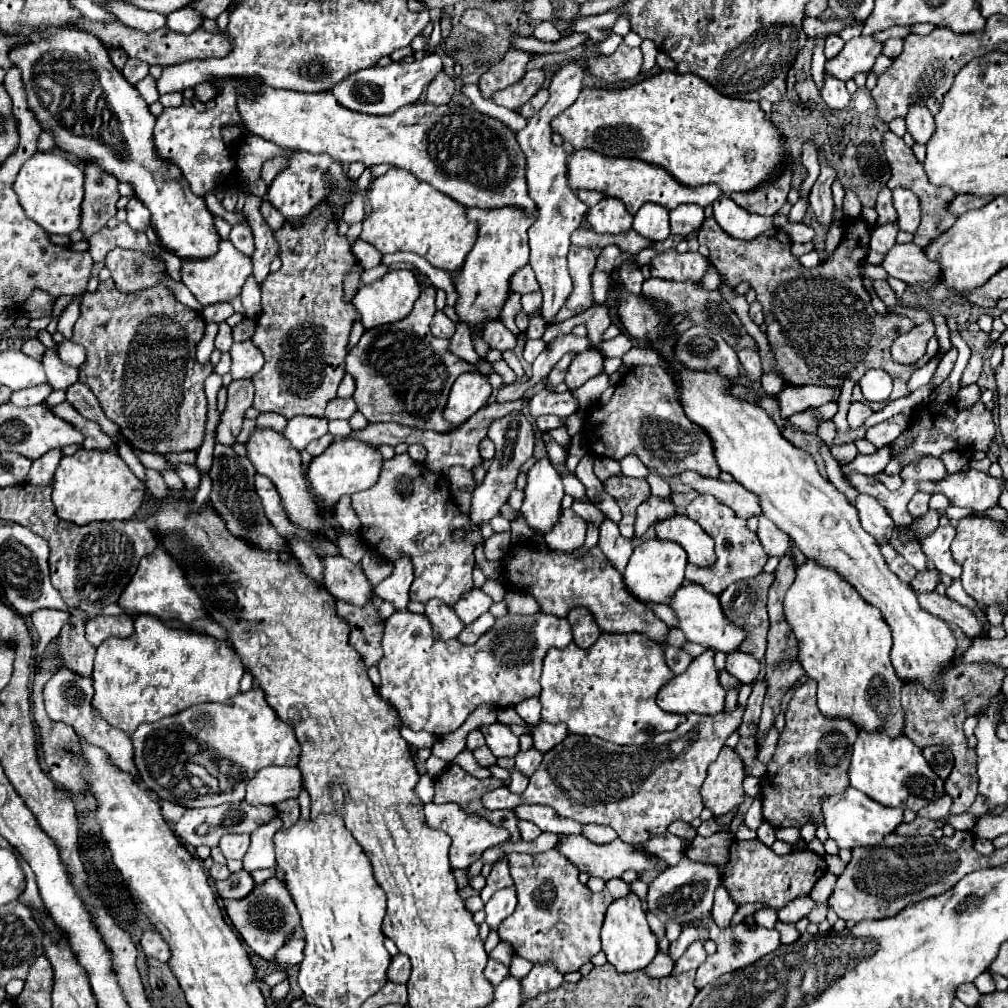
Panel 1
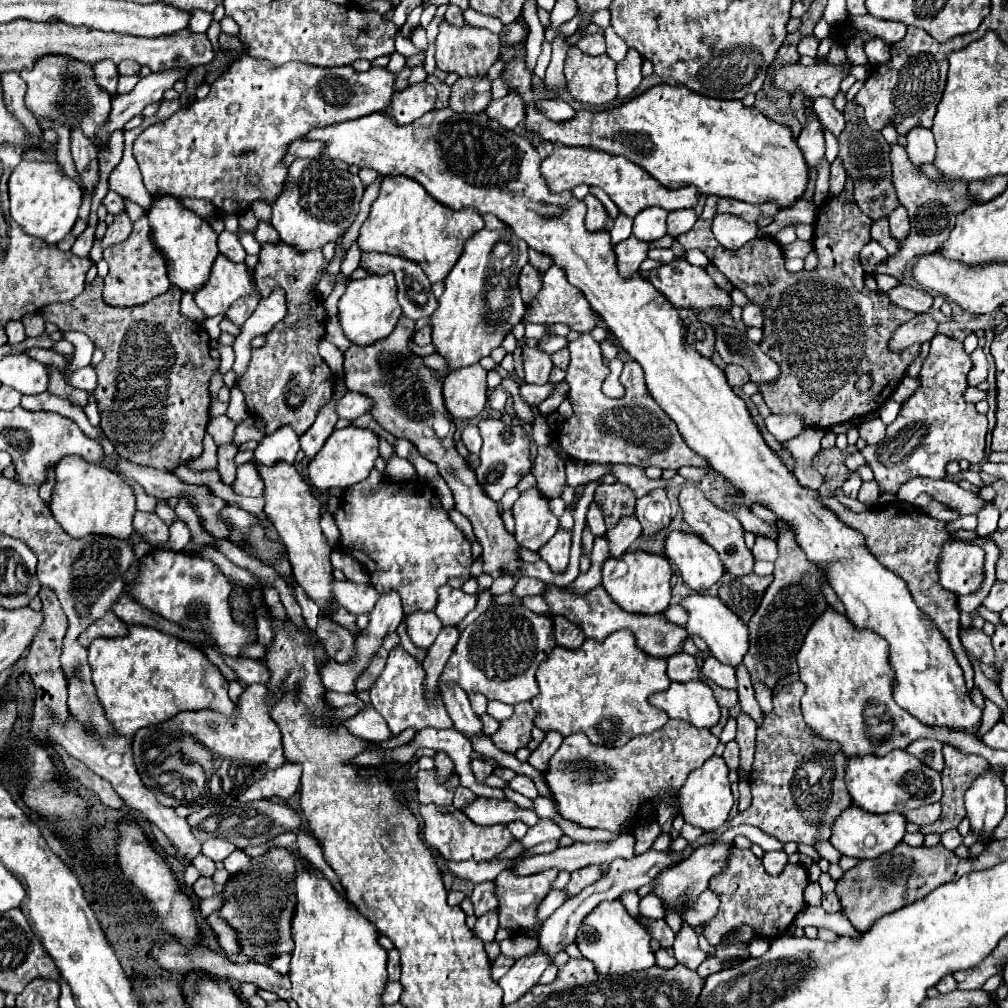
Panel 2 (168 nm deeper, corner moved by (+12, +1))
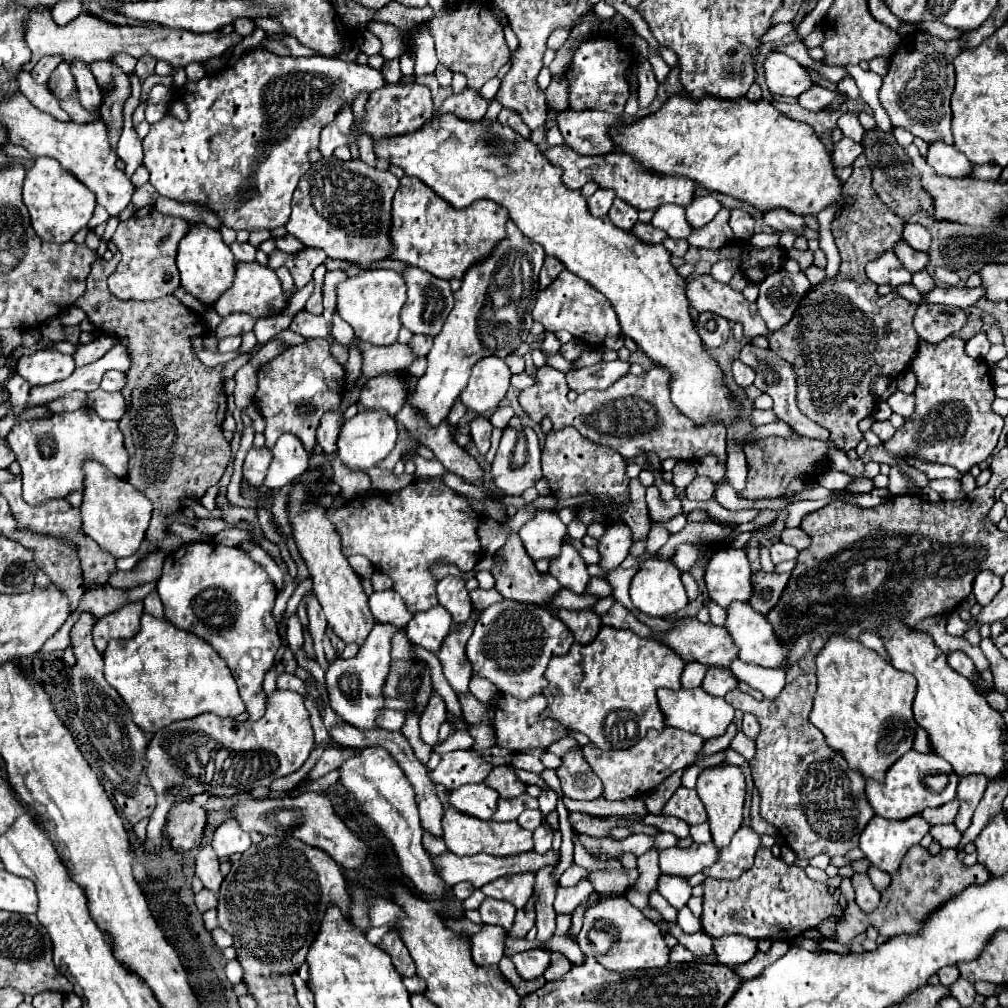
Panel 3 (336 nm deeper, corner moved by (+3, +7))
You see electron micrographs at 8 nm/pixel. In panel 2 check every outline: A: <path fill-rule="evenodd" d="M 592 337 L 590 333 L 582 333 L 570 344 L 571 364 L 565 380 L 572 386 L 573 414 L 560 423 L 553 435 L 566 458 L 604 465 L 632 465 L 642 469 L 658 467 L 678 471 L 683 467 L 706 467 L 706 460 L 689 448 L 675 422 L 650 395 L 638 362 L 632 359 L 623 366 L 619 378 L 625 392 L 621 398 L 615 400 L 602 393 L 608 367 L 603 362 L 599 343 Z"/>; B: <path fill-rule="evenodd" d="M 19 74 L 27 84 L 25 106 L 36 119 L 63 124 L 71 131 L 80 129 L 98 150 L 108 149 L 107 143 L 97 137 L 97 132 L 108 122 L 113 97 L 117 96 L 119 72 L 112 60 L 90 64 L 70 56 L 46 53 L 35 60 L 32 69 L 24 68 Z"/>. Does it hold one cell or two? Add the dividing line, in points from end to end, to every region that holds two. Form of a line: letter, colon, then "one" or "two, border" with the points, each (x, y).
A: one
B: two, border (93, 64), (92, 69), (95, 81), (113, 96)

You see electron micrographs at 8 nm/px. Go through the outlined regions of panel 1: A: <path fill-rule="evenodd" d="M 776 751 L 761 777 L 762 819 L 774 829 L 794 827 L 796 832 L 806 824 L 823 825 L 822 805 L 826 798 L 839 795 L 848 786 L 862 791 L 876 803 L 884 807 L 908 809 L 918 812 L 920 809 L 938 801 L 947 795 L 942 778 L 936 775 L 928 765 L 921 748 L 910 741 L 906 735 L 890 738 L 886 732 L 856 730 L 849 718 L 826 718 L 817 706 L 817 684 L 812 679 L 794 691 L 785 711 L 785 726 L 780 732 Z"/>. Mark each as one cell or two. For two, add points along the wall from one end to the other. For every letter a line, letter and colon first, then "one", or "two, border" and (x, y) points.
A: two, border (859, 732), (850, 753), (847, 771), (850, 785)

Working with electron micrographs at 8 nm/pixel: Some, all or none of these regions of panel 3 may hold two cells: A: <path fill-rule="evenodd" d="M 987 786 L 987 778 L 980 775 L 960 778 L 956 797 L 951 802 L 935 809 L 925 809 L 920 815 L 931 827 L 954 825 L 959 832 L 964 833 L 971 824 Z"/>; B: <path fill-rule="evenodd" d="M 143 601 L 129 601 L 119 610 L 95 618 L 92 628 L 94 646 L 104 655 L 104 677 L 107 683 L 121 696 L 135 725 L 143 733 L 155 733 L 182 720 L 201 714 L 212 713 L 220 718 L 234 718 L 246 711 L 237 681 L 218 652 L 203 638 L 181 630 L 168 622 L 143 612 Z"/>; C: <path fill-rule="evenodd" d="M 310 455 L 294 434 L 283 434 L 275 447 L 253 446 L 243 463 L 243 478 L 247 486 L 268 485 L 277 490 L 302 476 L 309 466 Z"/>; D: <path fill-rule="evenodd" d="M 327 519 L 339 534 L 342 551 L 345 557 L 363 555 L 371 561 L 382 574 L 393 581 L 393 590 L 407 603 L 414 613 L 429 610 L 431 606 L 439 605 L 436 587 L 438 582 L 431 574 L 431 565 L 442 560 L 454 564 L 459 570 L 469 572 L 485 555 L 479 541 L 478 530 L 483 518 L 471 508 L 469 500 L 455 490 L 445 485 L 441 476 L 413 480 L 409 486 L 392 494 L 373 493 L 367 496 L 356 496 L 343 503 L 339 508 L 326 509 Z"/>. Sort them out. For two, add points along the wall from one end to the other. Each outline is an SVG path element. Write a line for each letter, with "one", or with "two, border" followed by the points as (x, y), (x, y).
A: two, border (955, 797), (958, 799), (959, 806), (953, 820), (954, 824)
B: two, border (144, 613), (140, 616), (139, 629), (131, 637), (111, 639), (104, 649), (104, 654)
C: two, border (272, 449), (272, 458), (263, 479), (264, 484)
D: one

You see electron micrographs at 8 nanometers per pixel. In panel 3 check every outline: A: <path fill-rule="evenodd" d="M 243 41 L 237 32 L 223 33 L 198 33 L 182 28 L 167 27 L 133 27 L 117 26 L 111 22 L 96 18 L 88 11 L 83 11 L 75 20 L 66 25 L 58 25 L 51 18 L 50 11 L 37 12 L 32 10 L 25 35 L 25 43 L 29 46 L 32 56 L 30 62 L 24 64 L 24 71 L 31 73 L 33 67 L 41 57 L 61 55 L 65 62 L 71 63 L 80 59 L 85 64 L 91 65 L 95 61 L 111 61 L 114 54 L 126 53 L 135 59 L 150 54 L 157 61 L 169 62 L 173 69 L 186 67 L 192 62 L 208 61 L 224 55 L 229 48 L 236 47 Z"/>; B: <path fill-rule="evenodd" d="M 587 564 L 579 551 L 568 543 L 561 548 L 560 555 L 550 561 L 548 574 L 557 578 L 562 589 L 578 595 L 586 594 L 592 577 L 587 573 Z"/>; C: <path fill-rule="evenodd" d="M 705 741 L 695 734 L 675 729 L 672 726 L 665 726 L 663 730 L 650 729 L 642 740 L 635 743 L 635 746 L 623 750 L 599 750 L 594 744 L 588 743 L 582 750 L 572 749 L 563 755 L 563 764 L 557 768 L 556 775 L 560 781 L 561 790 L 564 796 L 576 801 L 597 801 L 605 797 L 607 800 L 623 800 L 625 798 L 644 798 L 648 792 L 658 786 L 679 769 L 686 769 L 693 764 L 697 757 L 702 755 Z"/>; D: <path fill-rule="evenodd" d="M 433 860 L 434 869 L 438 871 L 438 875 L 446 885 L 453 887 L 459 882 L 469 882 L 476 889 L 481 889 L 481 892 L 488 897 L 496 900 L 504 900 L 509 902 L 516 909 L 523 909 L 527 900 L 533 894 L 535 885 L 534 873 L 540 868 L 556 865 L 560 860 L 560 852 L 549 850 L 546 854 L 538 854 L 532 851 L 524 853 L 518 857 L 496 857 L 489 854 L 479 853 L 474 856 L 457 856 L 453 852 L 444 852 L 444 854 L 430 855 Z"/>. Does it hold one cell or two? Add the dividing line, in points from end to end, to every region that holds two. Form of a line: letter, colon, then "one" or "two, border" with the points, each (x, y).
A: one
B: one
C: two, border (581, 750), (584, 759), (602, 782), (604, 796)
D: two, border (533, 873), (531, 871), (509, 873), (496, 877), (479, 888)

